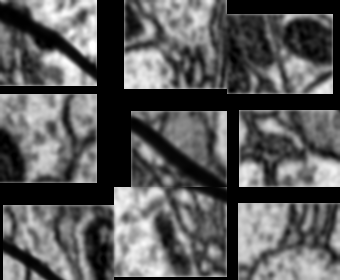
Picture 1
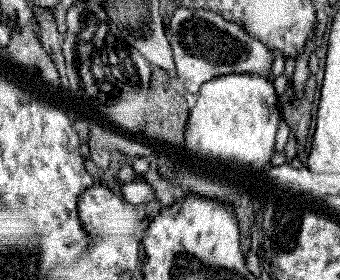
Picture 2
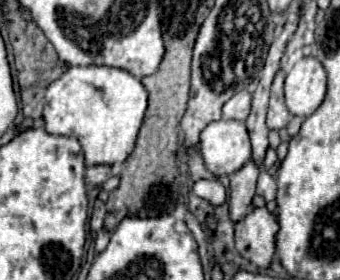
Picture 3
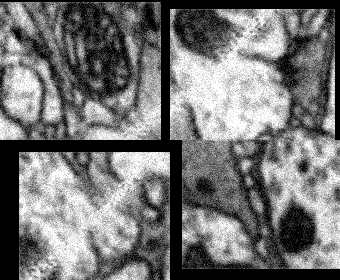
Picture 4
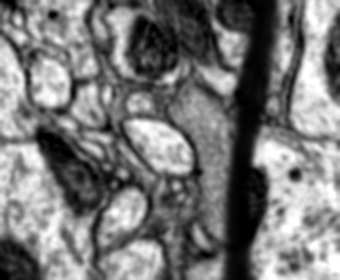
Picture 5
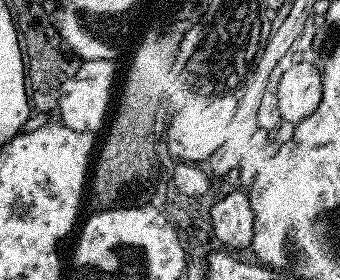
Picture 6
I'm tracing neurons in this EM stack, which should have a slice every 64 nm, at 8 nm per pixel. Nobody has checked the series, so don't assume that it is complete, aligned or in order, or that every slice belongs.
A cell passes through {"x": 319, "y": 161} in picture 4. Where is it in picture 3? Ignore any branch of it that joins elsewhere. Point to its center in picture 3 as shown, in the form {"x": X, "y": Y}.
{"x": 19, "y": 239}

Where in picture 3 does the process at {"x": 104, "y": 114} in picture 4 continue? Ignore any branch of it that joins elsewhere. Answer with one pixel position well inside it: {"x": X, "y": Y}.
{"x": 237, "y": 108}

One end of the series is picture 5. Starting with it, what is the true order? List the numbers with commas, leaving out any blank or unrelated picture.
5, 1, 2, 4, 6, 3

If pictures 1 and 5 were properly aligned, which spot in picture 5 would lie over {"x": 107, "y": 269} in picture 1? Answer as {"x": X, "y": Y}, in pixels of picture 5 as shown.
{"x": 134, "y": 56}

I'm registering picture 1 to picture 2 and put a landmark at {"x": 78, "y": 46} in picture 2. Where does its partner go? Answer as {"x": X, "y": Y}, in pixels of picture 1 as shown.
{"x": 83, "y": 234}

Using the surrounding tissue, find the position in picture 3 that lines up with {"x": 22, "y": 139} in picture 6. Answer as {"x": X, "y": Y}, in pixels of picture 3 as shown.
{"x": 8, "y": 142}

